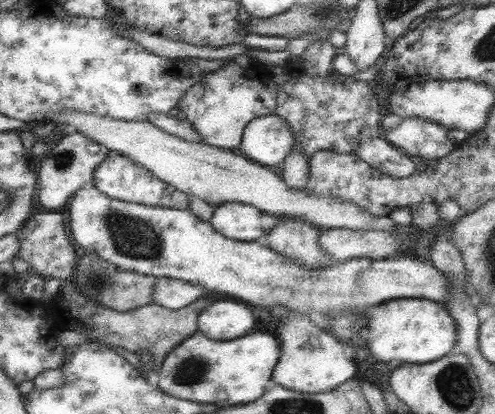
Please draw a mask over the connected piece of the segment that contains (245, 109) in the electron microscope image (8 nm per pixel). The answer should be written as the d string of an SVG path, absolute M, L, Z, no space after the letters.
M234 59L221 68L207 72L204 78L182 94L176 108L197 130L203 143L233 151L239 147L247 124L261 116L275 114L277 91L267 91L261 79L251 79L249 68L239 66Z

